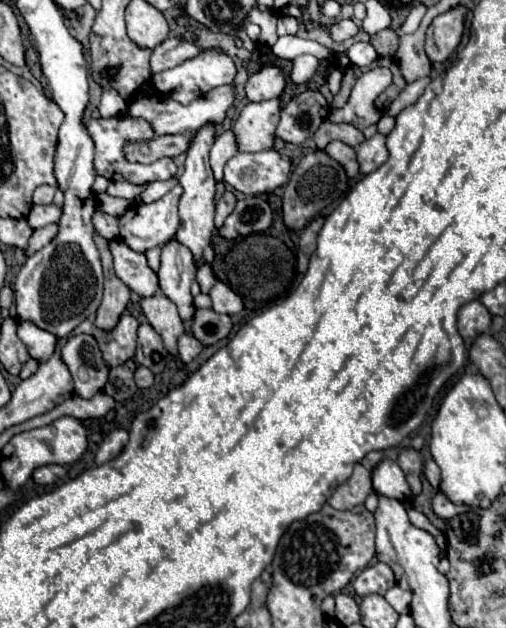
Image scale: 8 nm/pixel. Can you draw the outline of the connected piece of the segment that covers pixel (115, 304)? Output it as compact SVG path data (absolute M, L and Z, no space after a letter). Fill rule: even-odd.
M94 235L96 245L100 249L102 255L102 267L104 267L104 299L98 307L98 315L96 315L96 327L100 329L112 329L116 327L122 311L126 309L128 301L130 301L130 289L118 279L118 275L114 273L114 265L112 265L112 253L108 249L108 239L104 239L102 235Z

